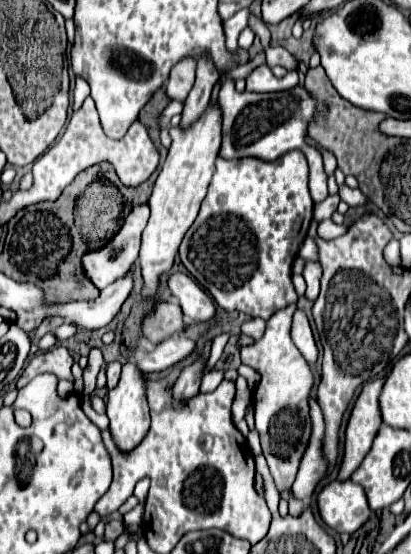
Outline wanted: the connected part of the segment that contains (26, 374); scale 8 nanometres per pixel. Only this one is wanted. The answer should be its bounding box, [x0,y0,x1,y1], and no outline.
[17,347,73,387]

